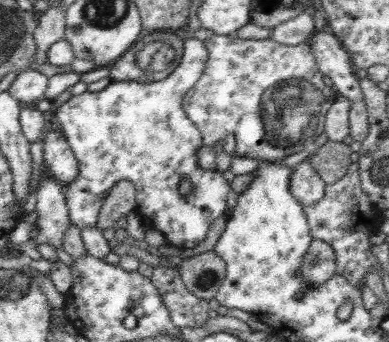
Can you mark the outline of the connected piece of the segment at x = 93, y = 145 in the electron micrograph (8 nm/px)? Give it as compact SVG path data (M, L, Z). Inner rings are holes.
M189 38L184 40L183 42L183 57L181 60L174 64L174 71L170 73L168 76L163 77L162 80L154 81L151 83L141 83L136 81L128 80L120 80L120 81L111 81L110 84L99 92L89 92L85 91L80 95L72 95L71 98L66 100L60 108L57 108L57 113L55 115L56 120L58 121L58 126L61 127L61 131L66 135L66 141L70 143L70 148L74 151L74 155L76 155L76 159L78 159L78 178L74 178L74 182L70 182L65 187L65 197L66 204L69 210L69 220L71 224L78 227L81 231L86 230L86 228L94 228L97 226L98 215L100 214L100 207L104 202L104 198L109 193L109 190L114 186L114 183L118 182L118 180L130 180L130 182L134 183L134 187L136 187L136 214L145 214L150 218L150 226L152 228L159 231L163 234L165 240L171 245L175 246L179 249L192 248L197 244L200 244L208 234L208 230L211 228L211 224L217 219L220 218L224 214L224 212L229 211L226 203L226 198L228 198L228 192L231 190L230 182L226 181L222 177L222 174L219 171L206 170L202 168L198 164L198 149L203 145L202 135L198 127L192 122L186 112L182 107L182 100L184 100L184 96L196 82L202 76L204 69L206 68L208 62L208 50L206 50L206 46L204 46L204 42L196 39ZM182 180L188 180L190 184L194 185L197 193L193 196L189 196L184 198L182 194L178 190L180 190L180 182Z

